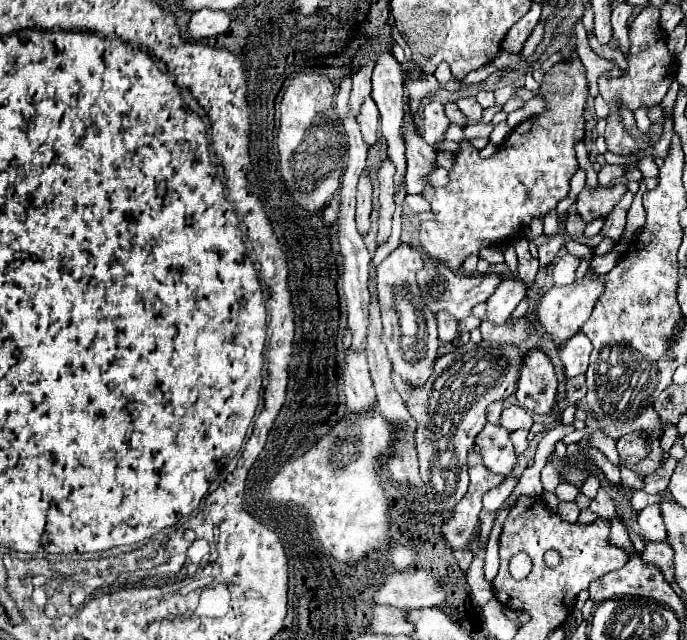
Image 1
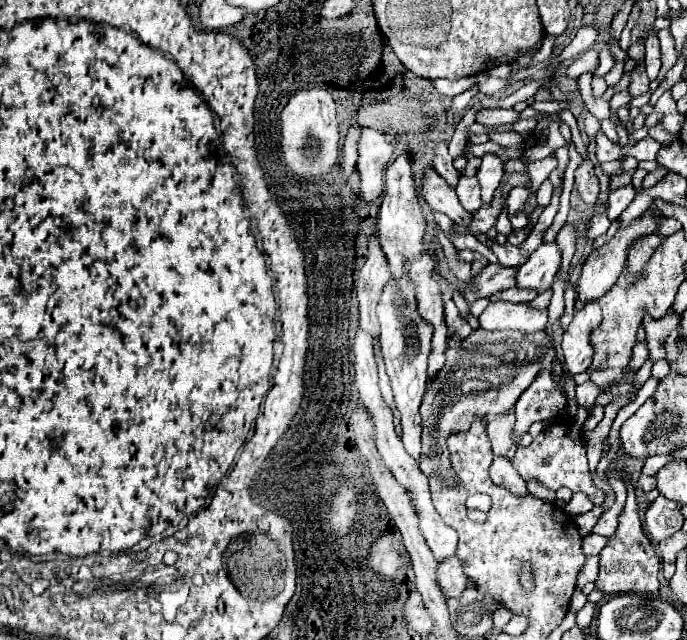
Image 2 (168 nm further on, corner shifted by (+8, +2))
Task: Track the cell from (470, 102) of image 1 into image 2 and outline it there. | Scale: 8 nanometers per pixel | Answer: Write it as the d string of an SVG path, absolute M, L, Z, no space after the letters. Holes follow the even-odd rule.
M482 109L476 115L476 121L482 125L510 125L520 119L520 113L514 109Z

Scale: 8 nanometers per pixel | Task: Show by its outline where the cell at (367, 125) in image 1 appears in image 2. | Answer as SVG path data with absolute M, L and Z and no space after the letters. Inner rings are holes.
M364 127L358 151L358 171L362 179L360 197L364 201L376 201L384 195L384 173L396 159L396 147L384 133Z

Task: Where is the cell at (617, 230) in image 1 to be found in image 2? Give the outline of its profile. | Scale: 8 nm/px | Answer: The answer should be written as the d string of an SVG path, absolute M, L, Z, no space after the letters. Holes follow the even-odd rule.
M632 185L612 189L612 193L610 193L610 205L608 205L608 217L610 217L610 221L614 221L616 217L620 217L620 213L632 203L634 195L636 195L636 191L634 191Z

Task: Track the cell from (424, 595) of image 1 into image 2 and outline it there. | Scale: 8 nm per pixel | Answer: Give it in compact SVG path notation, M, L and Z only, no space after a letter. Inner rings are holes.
M452 557L448 563L438 563L438 583L446 597L460 597L466 589L464 563L458 557Z

